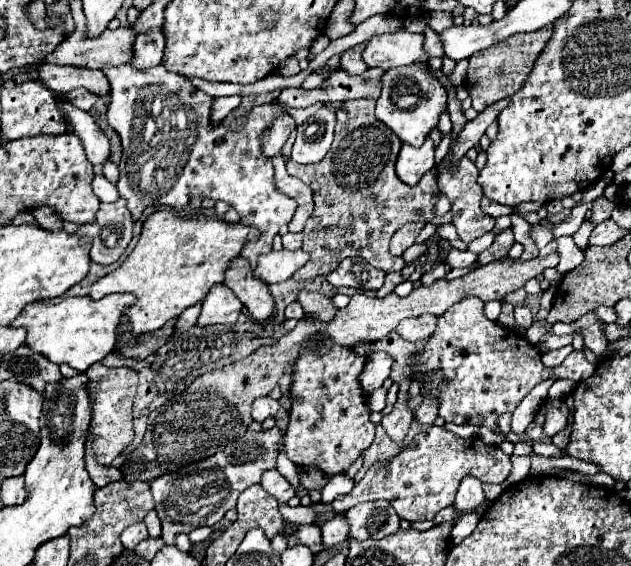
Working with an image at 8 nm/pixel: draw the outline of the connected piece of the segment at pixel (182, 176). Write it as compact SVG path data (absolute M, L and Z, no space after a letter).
M118 65L102 71L112 85L108 123L118 131L124 147L118 165L118 193L128 201L132 219L138 221L148 205L182 209L192 195L226 201L240 213L242 223L262 231L256 243L246 243L242 249L242 257L256 269L258 257L272 251L272 237L282 225L290 223L296 211L296 201L276 189L272 161L260 149L260 135L284 111L276 103L268 103L254 107L240 131L226 129L222 123L212 129L208 117L214 99L164 65L150 69Z

